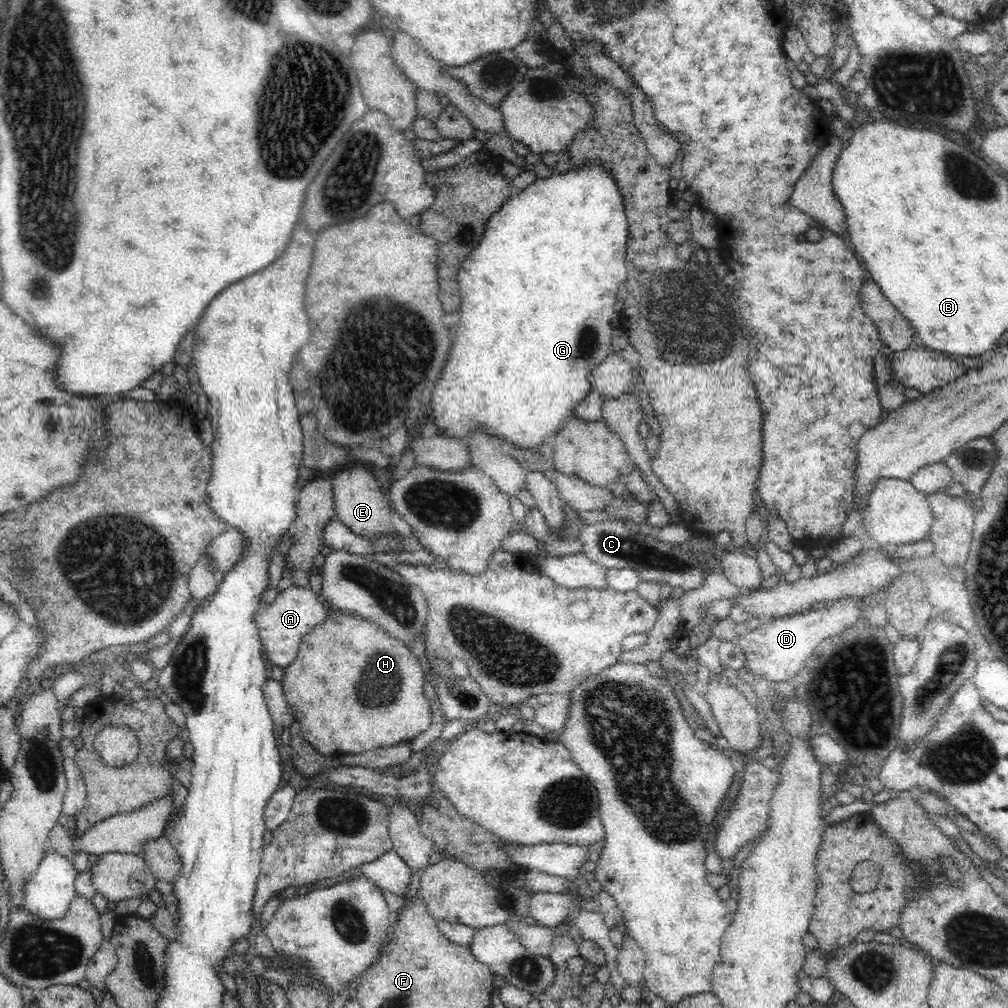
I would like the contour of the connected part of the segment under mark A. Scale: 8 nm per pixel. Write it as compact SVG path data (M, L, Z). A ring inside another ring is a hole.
M292 585L280 592L276 600L269 605L263 605L255 614L256 627L260 629L260 641L263 645L263 655L271 666L286 668L296 660L302 640L320 624L326 622L331 612L327 604L308 588Z

